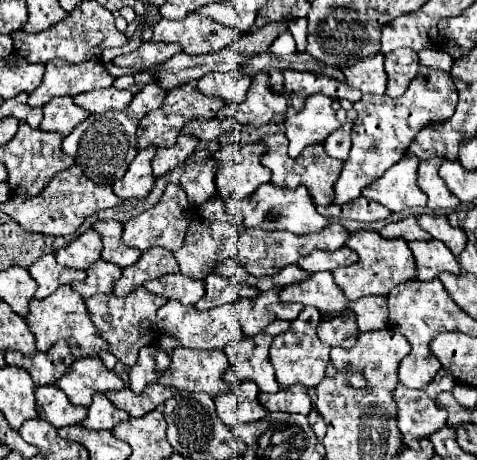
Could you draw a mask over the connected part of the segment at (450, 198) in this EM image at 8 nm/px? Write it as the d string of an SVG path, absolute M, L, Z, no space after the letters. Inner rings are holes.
M428 159L418 165L416 185L428 195L430 209L456 209L460 201L448 191L446 183L438 177L438 167L444 159Z

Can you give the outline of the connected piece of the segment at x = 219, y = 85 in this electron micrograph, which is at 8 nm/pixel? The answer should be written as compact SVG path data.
M210 73L198 79L198 89L202 95L220 97L226 103L242 103L246 99L250 77L238 77L232 73Z

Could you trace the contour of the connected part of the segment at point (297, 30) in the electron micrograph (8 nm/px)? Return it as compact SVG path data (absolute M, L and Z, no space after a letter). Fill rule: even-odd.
M294 19L288 23L288 29L298 45L298 49L306 47L306 19Z

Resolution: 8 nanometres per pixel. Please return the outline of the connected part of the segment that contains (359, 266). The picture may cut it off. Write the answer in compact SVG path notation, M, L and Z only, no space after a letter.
M360 229L348 237L346 247L358 253L360 257L358 263L346 269L336 269L332 273L334 273L334 283L348 299L358 299L366 295L388 295L392 287L396 287L398 283L410 281L416 275L412 251L408 249L408 243L404 239L384 239L376 231Z

